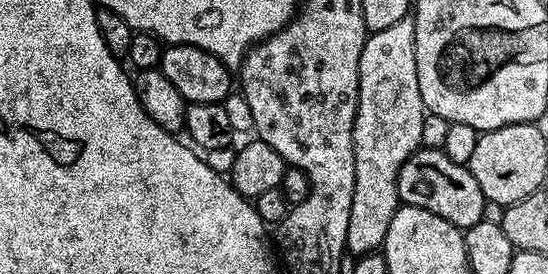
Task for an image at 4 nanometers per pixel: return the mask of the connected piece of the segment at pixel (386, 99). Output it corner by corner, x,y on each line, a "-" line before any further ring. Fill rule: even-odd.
409,16
398,20
391,28
382,32
368,34
364,39
362,60
358,64
358,108
354,120
354,196
350,204
350,224
346,228
346,250
349,255
363,256
383,247
386,232
390,228
390,220
394,220
394,212
401,205
398,192
398,176
402,164
411,154
415,154
422,146
422,124
425,109
422,104
422,92
418,92
418,64
414,48
415,17

